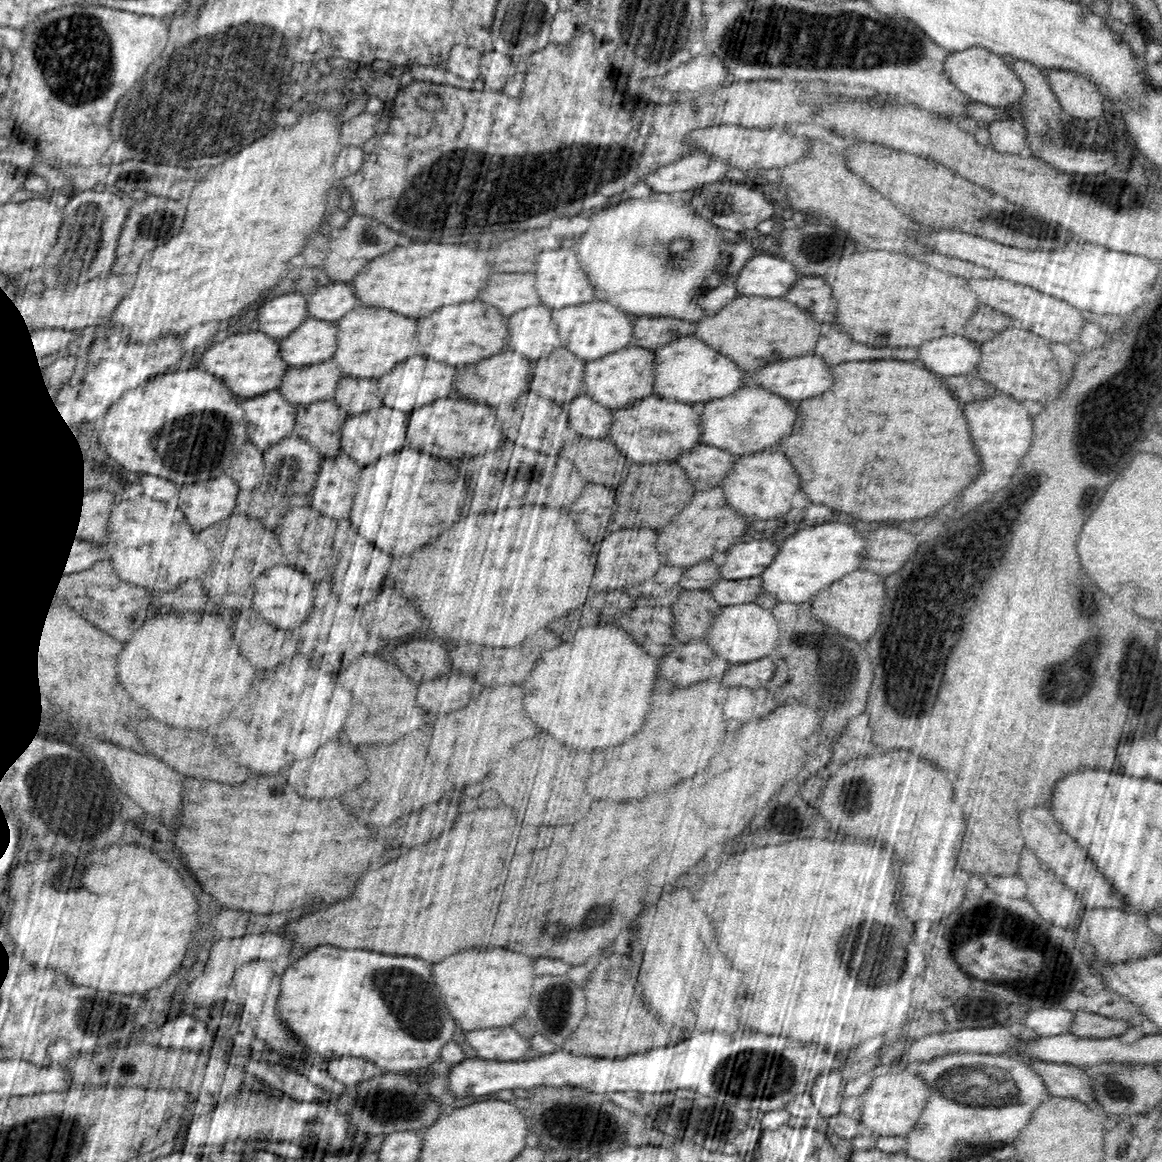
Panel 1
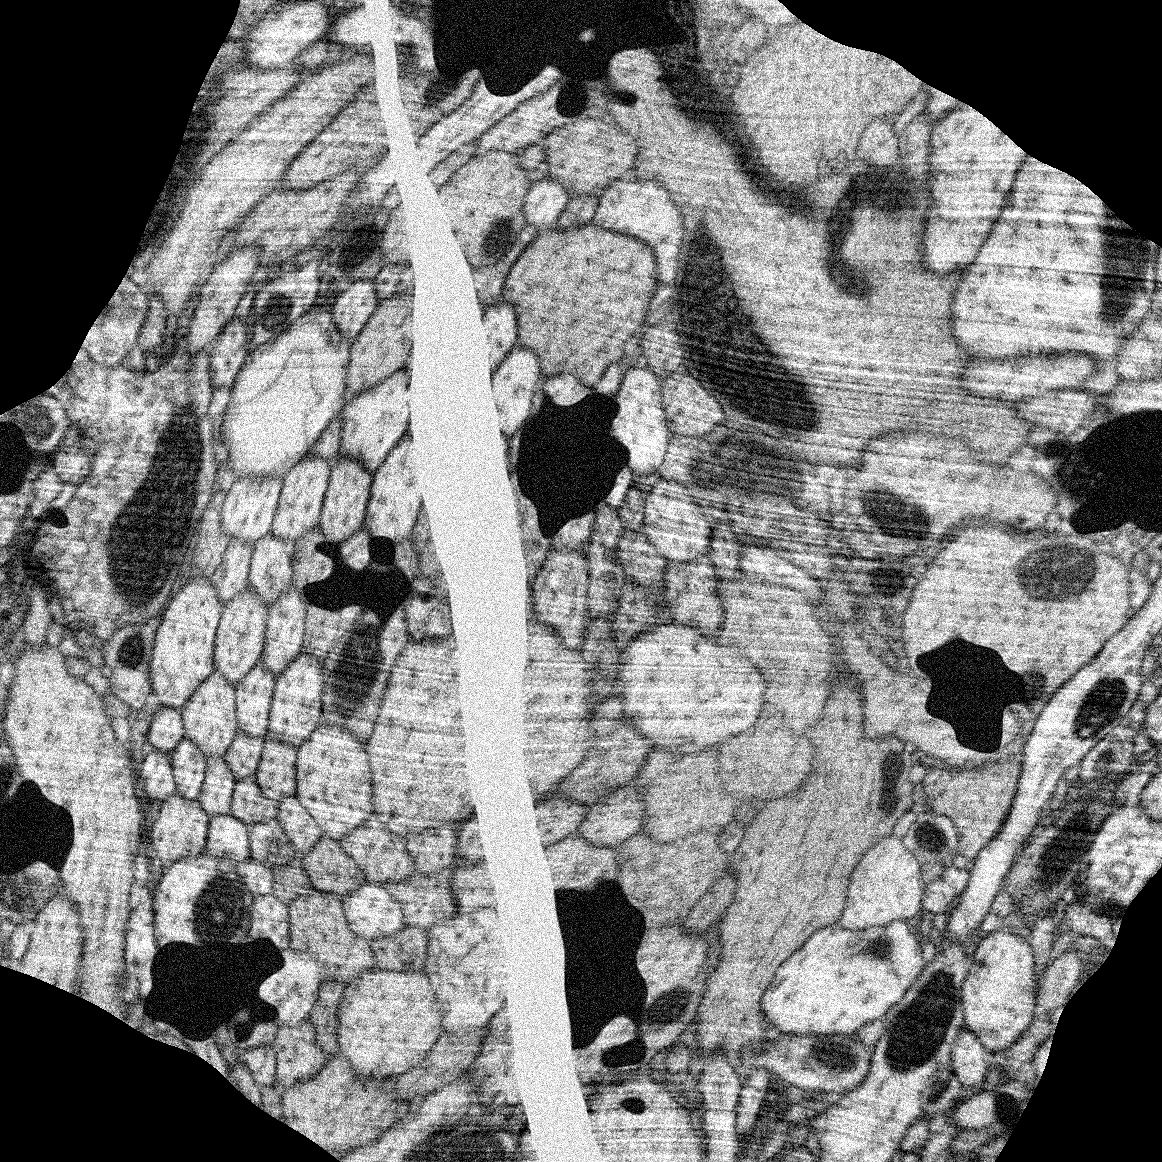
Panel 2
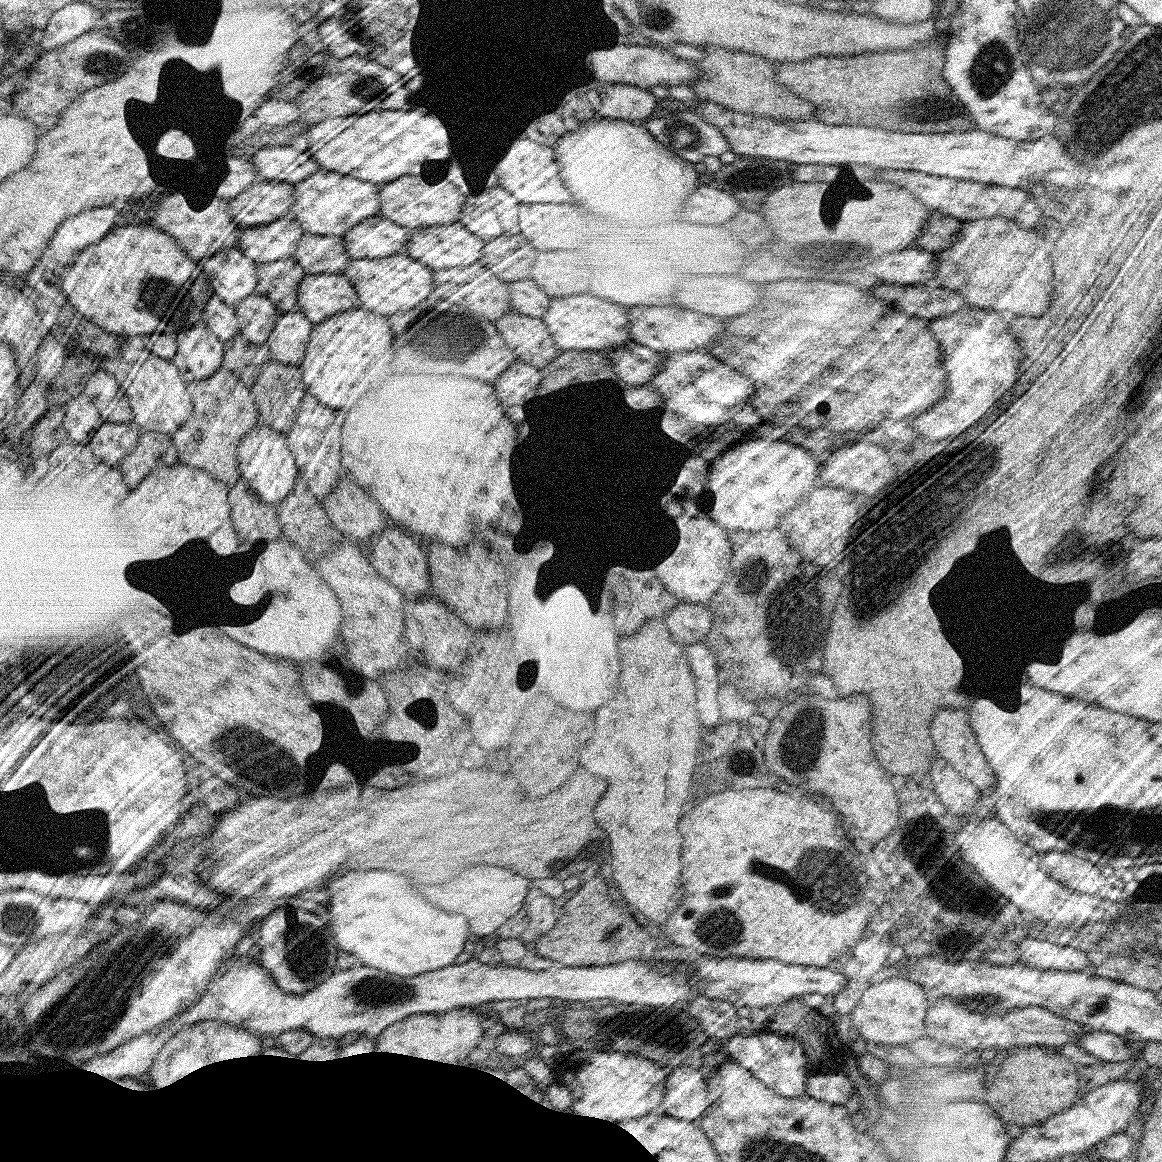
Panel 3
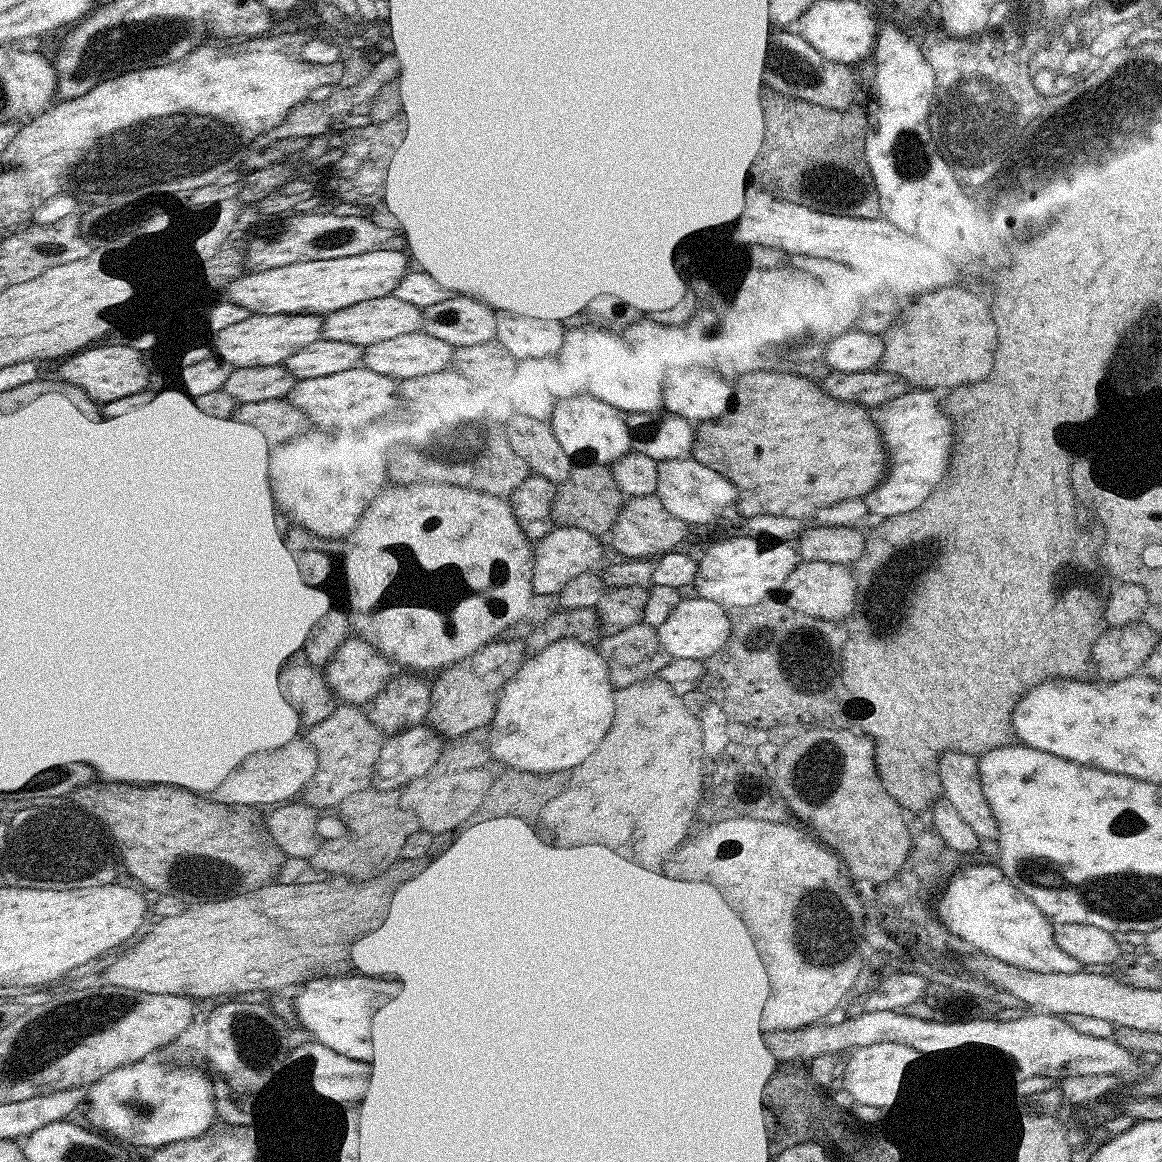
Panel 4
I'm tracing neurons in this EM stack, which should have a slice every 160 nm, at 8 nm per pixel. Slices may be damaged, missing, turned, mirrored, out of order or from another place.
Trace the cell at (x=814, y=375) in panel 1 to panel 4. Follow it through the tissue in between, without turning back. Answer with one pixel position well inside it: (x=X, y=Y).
(x=700, y=396)

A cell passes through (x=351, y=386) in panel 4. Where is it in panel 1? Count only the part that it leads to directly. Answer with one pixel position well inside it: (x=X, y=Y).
(x=449, y=429)

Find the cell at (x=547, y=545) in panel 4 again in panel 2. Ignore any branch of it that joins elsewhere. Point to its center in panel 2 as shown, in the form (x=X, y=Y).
(x=561, y=589)

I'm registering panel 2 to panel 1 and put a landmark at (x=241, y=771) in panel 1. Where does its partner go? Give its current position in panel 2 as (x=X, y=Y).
(x=501, y=1006)

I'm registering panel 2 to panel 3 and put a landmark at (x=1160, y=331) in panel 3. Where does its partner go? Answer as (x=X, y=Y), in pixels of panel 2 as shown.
(x=699, y=77)

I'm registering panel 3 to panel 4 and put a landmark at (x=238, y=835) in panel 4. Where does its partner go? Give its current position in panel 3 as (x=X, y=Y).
(x=265, y=693)

